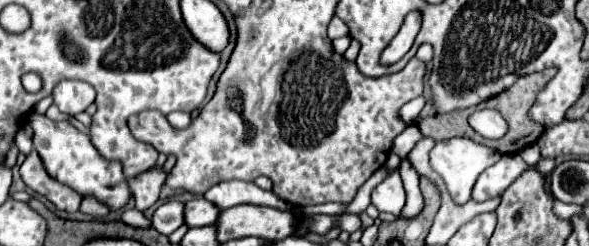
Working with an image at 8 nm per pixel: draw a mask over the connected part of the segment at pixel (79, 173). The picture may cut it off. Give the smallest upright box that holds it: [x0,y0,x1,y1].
[29,113,131,211]

